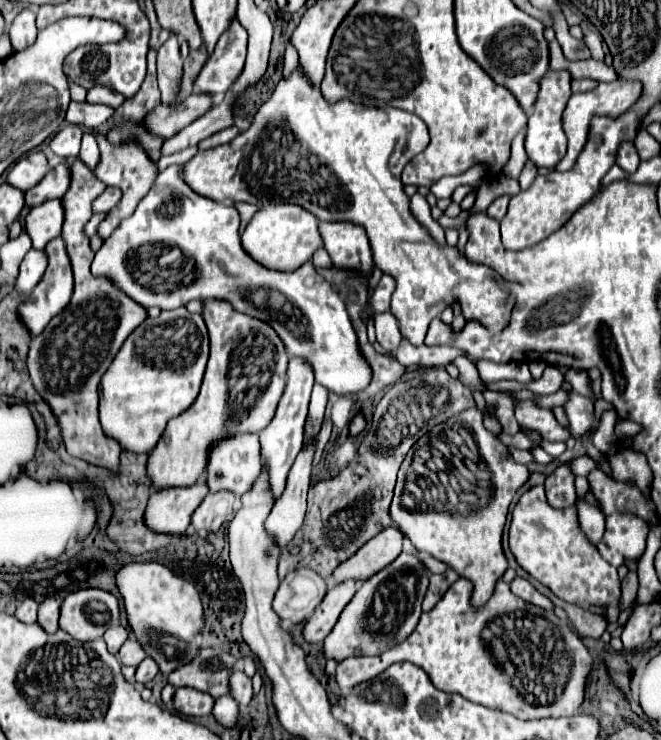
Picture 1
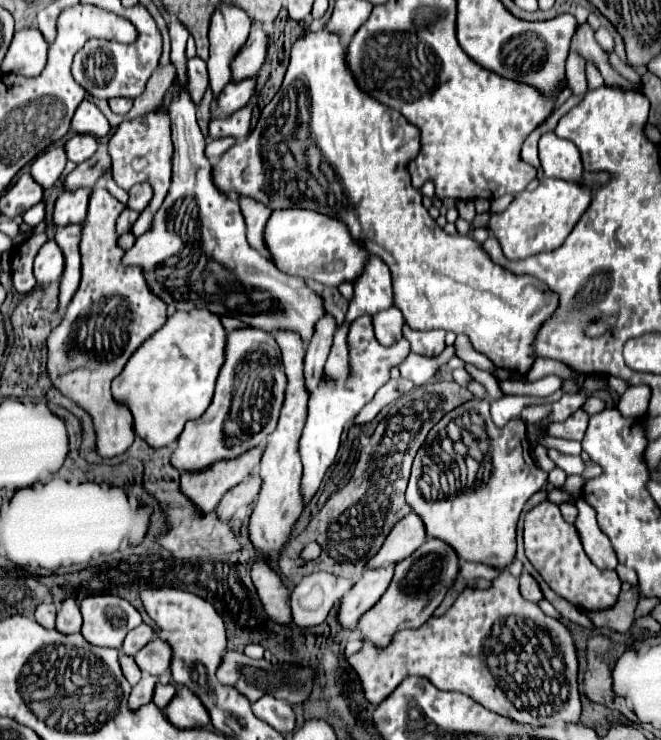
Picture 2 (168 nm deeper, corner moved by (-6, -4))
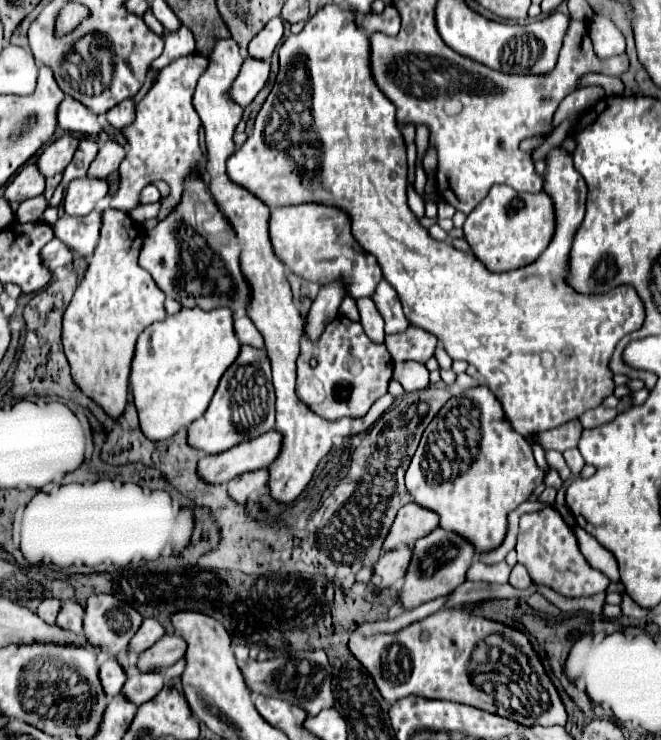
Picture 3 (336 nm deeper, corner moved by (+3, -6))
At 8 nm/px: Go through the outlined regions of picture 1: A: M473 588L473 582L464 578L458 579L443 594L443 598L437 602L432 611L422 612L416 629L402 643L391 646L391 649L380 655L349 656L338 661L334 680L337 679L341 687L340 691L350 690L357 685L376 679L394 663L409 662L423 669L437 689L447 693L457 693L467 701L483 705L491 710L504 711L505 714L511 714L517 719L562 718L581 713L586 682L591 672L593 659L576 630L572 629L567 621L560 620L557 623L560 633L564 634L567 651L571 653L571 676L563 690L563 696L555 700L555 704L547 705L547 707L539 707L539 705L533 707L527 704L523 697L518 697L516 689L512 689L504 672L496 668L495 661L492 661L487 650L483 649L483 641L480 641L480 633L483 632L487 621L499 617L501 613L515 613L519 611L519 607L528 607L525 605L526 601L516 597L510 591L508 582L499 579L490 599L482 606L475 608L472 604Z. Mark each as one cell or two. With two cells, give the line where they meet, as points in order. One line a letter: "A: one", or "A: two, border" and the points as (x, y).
A: one

